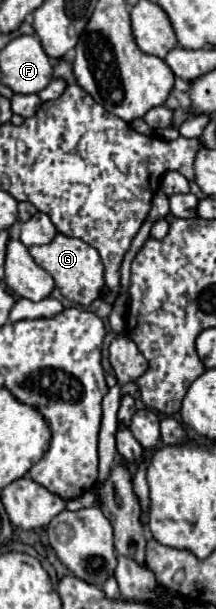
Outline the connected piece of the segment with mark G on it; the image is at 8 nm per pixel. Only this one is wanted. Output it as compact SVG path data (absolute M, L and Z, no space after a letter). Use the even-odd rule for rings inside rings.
M57 235L53 243L41 245L41 247L31 247L29 253L35 259L35 263L39 267L43 267L55 279L55 287L69 301L73 301L81 307L89 307L101 295L101 291L105 287L105 275L103 275L105 267L99 257L99 251L93 249L91 245L87 245L85 241L67 237L67 235Z

